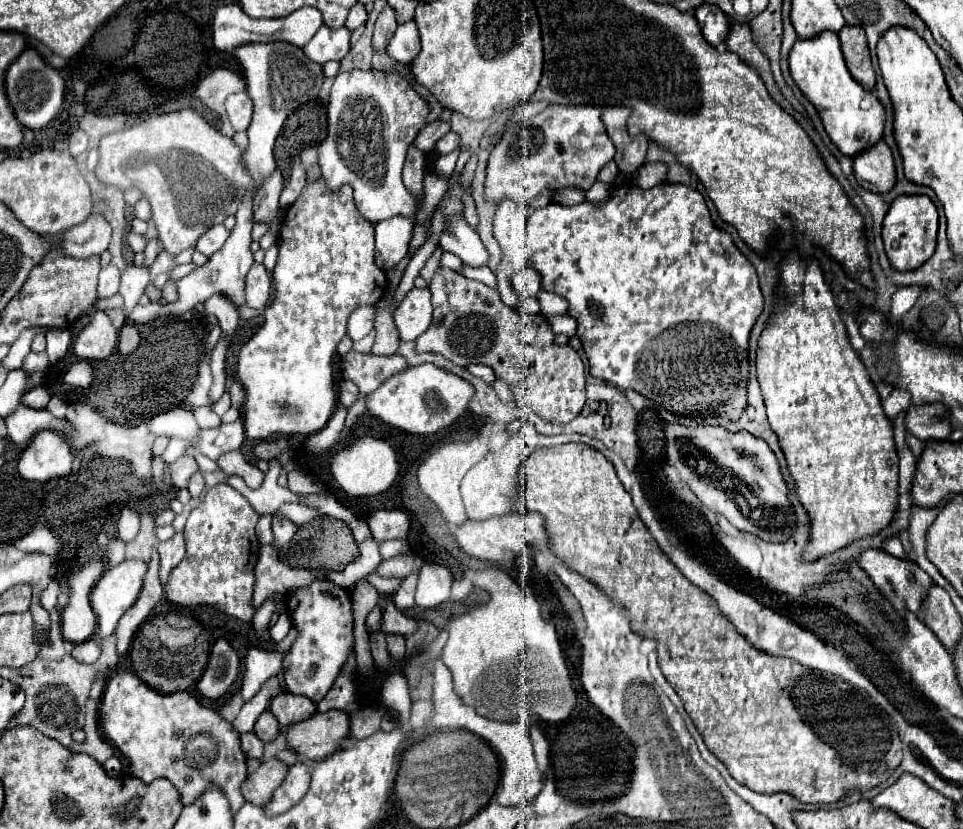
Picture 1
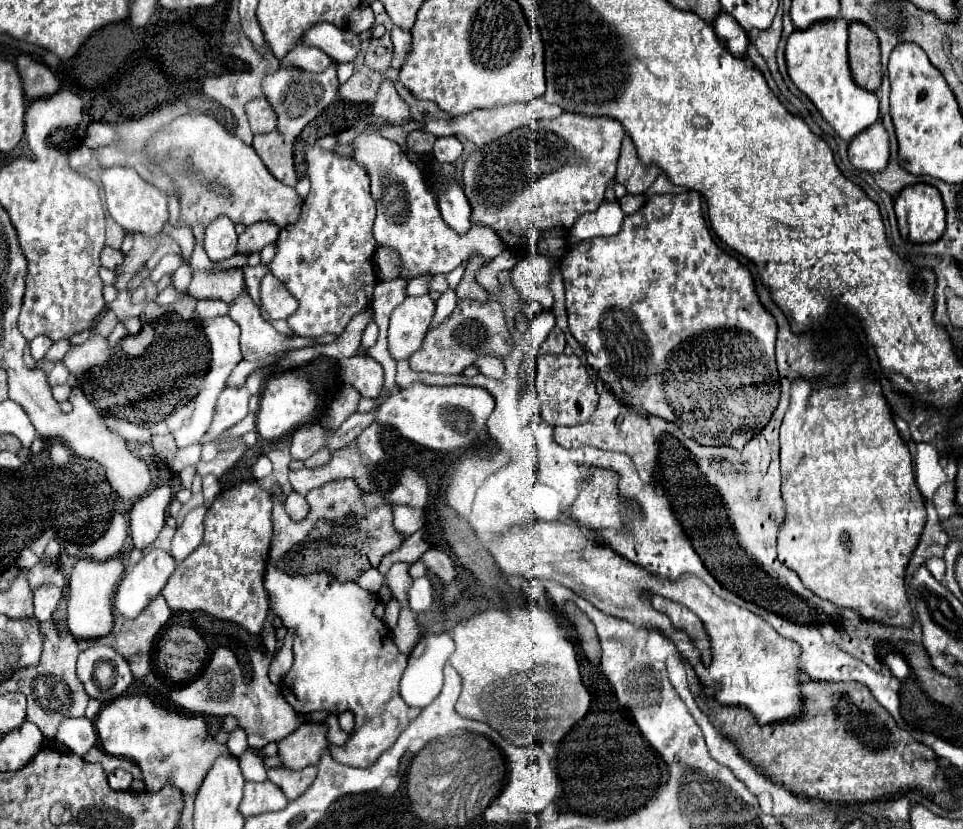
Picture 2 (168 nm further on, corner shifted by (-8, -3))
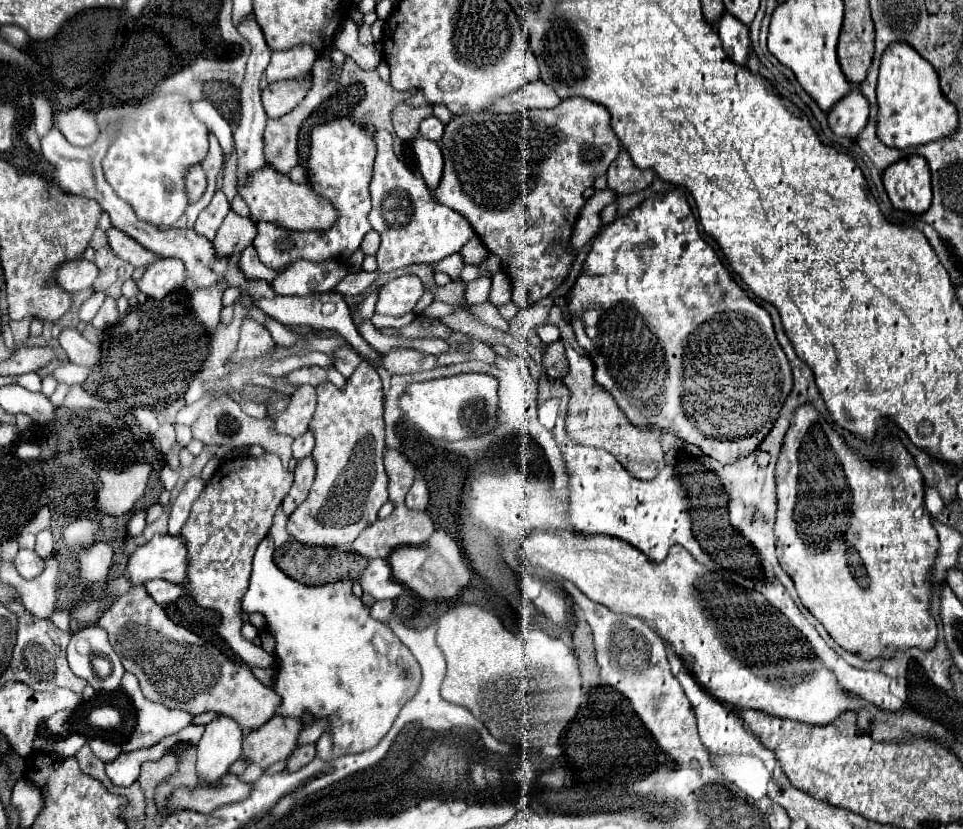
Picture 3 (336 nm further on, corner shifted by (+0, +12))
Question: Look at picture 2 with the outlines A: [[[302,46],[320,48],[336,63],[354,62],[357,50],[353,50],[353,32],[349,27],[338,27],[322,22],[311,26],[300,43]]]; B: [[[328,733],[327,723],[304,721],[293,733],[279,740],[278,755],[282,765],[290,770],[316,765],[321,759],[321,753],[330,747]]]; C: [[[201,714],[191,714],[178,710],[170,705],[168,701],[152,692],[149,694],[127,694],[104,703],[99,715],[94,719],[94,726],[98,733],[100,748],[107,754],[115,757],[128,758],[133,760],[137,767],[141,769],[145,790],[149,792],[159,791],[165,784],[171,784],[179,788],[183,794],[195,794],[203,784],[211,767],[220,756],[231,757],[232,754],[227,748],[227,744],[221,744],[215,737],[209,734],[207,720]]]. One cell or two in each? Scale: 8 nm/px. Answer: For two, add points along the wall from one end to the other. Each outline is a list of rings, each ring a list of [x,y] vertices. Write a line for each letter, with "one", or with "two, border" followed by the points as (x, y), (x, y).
A: one
B: one
C: one

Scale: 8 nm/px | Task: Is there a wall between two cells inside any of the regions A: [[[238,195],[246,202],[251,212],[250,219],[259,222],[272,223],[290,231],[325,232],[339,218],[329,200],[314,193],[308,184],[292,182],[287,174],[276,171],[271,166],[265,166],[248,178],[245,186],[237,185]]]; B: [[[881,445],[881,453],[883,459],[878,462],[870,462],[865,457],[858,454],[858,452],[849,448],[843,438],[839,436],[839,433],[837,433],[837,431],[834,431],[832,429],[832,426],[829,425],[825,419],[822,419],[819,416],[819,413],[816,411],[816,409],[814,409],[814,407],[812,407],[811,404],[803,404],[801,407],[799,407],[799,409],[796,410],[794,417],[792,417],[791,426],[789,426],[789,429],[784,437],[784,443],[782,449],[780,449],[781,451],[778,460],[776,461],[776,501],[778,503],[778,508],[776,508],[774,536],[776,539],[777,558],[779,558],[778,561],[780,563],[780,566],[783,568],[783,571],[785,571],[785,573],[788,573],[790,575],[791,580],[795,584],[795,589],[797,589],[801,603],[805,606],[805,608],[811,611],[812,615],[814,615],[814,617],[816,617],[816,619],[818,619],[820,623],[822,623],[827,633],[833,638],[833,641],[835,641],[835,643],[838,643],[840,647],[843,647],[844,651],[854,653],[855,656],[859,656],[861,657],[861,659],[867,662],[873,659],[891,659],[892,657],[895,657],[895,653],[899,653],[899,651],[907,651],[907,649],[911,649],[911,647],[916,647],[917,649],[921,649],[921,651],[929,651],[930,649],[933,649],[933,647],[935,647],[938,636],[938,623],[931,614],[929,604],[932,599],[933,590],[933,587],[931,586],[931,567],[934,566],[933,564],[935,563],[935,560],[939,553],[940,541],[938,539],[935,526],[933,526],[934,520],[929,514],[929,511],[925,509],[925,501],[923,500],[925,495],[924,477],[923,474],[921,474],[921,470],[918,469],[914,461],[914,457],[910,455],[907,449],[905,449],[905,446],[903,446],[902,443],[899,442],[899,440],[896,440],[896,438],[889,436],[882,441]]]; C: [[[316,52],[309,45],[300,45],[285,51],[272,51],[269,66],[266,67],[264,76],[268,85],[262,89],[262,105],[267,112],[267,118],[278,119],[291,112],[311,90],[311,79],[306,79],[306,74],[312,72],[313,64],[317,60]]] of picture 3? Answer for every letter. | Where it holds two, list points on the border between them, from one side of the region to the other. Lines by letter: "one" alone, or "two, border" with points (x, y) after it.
A: one
B: one
C: two, border (304, 77), (282, 78), (268, 84)

